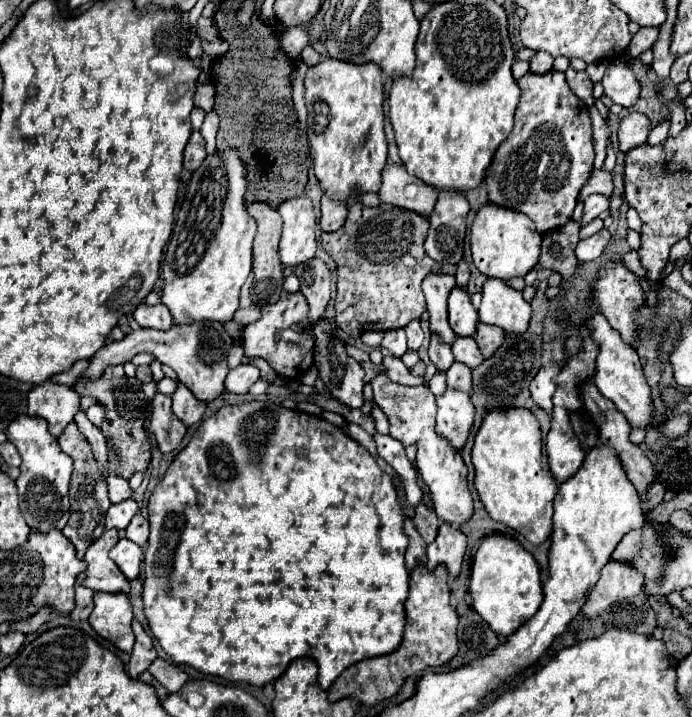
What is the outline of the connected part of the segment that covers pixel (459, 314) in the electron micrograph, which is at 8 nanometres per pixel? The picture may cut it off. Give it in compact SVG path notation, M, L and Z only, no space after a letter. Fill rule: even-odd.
M455 286L449 294L449 326L457 336L473 336L477 322L479 316L467 288Z

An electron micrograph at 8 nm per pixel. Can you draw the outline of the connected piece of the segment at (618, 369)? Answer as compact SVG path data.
M597 312L589 318L589 336L591 340L597 344L599 354L597 354L597 366L595 366L595 384L599 388L599 392L609 398L629 420L629 424L633 428L637 426L647 426L651 422L651 390L649 384L645 382L645 376L641 372L641 362L637 352L625 344L625 340L621 338L621 334L611 328L611 324L607 322L607 318Z

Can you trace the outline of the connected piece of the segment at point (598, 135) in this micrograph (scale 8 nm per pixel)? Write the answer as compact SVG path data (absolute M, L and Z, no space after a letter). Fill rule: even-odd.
M595 106L589 108L591 122L593 122L593 142L595 142L595 168L601 168L607 156L607 148L611 144L611 128L609 120L599 114Z

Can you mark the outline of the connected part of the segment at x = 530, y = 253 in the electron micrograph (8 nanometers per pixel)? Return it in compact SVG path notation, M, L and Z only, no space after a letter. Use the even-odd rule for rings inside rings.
M487 202L477 210L471 224L471 252L473 264L481 274L501 280L525 276L531 268L535 268L539 260L539 248L541 234L537 234L537 228L529 216L511 208L497 206L493 202Z

